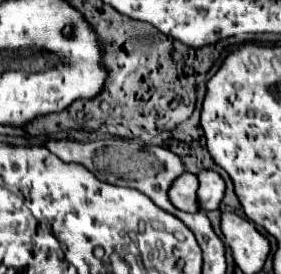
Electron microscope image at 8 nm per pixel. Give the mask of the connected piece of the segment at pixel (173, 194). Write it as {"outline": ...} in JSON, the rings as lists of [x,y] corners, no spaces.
{"outline":[[[185,173],[185,175],[177,177],[173,187],[169,189],[171,203],[175,207],[179,207],[181,211],[189,211],[189,213],[199,211],[201,205],[199,205],[199,199],[197,199],[197,187],[199,187],[197,175]]]}

